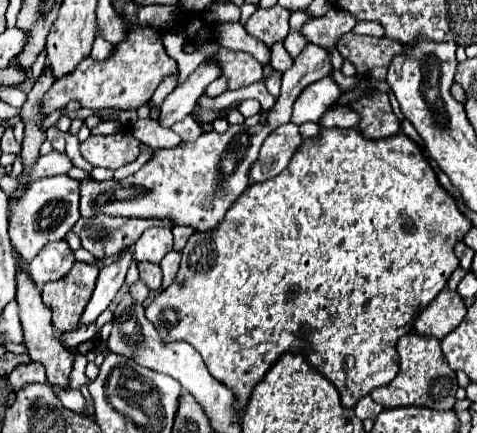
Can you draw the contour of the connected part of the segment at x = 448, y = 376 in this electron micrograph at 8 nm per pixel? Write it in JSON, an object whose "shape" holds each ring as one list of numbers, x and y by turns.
{"shape":[[407,333,405,337,399,339,397,351,401,357,401,367,397,377,385,385,377,387,371,391,371,397,375,403,381,407,407,407,407,405,419,405,419,407,429,407,429,409,453,409,455,405,455,393,459,389,455,371,447,365,443,353,441,353,441,343,435,337,425,337,419,333]]}

